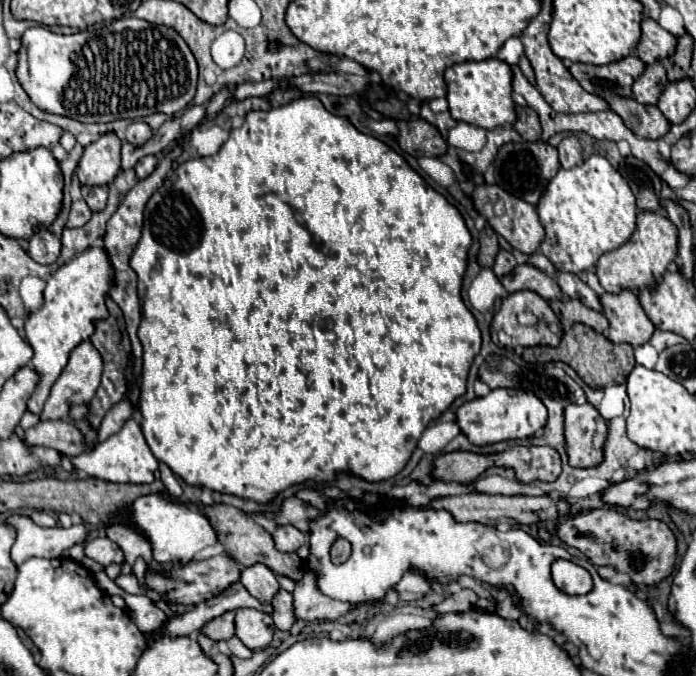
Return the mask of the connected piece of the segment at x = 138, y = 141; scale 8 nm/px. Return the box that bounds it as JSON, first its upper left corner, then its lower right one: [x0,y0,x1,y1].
[127,121,153,145]

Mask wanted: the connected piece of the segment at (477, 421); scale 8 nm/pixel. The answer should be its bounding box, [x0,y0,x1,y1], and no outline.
[457,389,547,445]

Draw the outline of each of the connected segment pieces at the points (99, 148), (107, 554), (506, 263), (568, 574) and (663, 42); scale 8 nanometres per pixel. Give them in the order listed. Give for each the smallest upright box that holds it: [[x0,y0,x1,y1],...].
[[77,133,121,187],[85,537,123,567],[493,251,517,277],[553,559,593,595],[637,19,677,63]]

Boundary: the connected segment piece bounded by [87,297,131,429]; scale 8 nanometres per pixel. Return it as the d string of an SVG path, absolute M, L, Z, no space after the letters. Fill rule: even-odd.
M107 297L107 309L109 309L109 317L103 319L103 321L99 321L99 323L95 325L95 333L91 335L91 343L93 343L95 349L101 353L103 365L105 365L105 369L103 369L103 383L101 383L101 387L97 389L95 397L93 397L93 399L89 401L89 405L87 405L87 407L89 407L87 421L89 421L89 425L91 425L93 429L99 429L101 419L105 417L107 409L111 409L115 403L119 403L121 399L125 399L125 393L127 393L125 369L127 369L127 365L131 363L131 357L129 357L129 353L131 353L131 343L129 343L129 339L127 339L127 335L125 335L125 329L123 329L121 309L117 307L117 303L115 303L111 297ZM107 329L109 329L109 349L107 349Z

